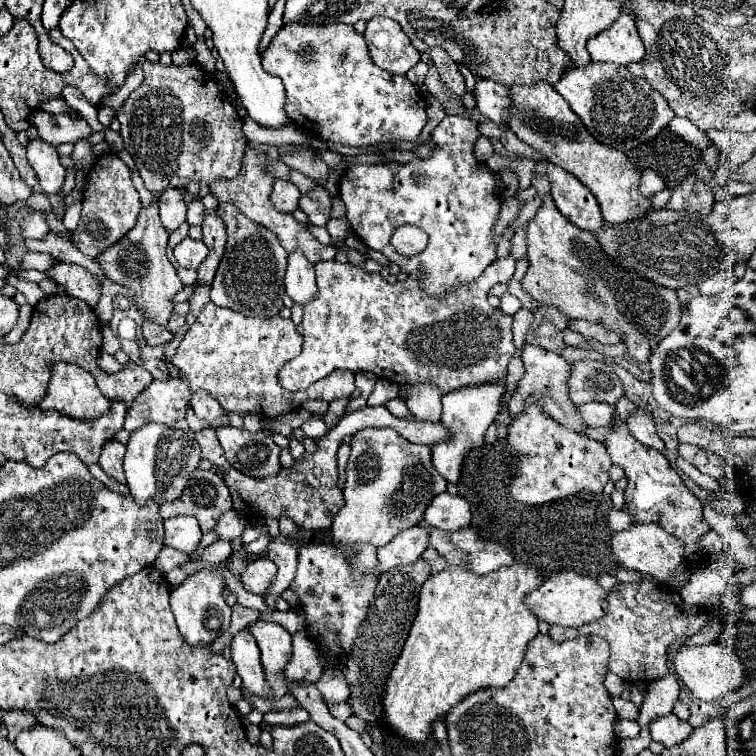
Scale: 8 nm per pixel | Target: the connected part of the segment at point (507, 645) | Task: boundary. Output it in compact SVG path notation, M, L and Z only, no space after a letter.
M520 563L502 567L496 573L482 577L476 577L464 567L448 565L444 571L428 577L420 591L418 615L398 655L398 661L394 663L394 669L390 671L386 693L382 695L386 729L404 741L410 741L410 745L426 745L428 737L432 735L434 721L446 717L446 713L450 713L450 709L462 699L478 689L506 687L522 663L528 641L538 635L538 619L524 605L524 597L540 583L542 575L536 571L536 567Z

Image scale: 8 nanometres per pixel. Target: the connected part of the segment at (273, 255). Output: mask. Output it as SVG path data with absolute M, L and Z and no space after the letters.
M218 205L218 217L228 229L226 251L222 255L220 267L216 271L210 299L218 307L230 307L252 317L274 317L284 307L284 285L282 277L286 271L288 253L284 247L264 247L264 229L258 229L258 223L242 215L234 205Z

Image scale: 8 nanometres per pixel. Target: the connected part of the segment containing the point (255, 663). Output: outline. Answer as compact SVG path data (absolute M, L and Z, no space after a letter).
M250 629L238 631L232 641L230 641L230 651L232 651L232 661L238 669L238 675L244 681L244 687L260 697L268 697L270 687L264 679L264 669L260 663L260 649L254 641L254 635Z

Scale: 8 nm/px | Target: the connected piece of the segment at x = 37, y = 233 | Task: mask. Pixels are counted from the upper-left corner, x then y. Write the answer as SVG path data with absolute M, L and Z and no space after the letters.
M32 211L22 221L22 235L26 239L42 239L48 233L46 217L40 211Z

